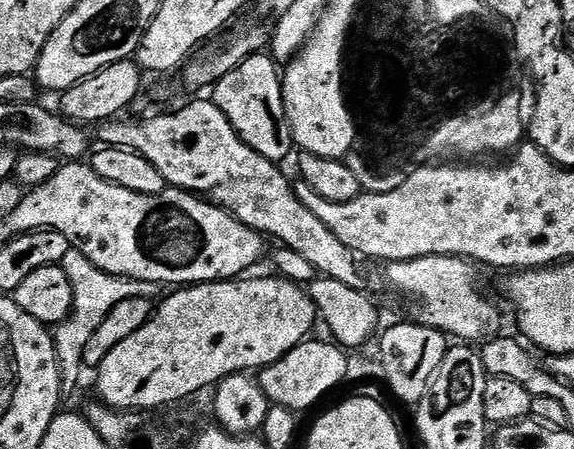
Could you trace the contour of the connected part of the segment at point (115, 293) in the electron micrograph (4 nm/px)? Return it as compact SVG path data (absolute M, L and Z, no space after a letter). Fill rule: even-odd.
M68 248L66 255L60 261L59 266L66 271L66 277L70 279L70 287L74 291L74 303L72 313L63 321L55 326L54 336L56 339L56 350L58 351L58 367L62 371L62 391L61 398L68 399L76 393L76 384L80 381L80 372L86 369L84 363L84 352L86 343L90 343L90 335L102 327L102 319L122 303L122 299L134 299L135 297L155 298L158 287L149 281L135 281L129 277L119 277L110 275L90 263L82 251Z

